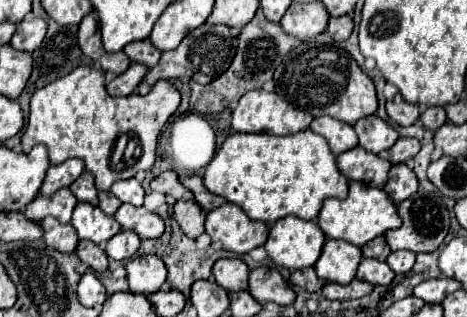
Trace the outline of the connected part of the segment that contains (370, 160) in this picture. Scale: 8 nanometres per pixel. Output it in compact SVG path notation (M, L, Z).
M360 146L338 154L336 164L338 164L338 170L348 180L372 184L372 186L378 186L378 188L382 188L386 184L388 170L392 166L388 160L382 160L376 154L362 150Z

